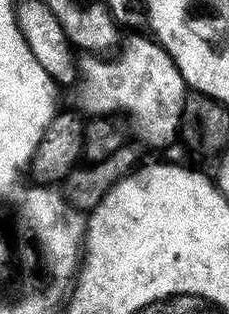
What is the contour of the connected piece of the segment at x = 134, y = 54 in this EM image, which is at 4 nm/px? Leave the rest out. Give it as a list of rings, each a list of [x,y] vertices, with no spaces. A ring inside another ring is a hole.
[[[141,32],[134,34],[137,34],[134,38],[126,40],[125,47],[123,42],[120,47],[121,54],[98,56],[89,52],[81,56],[85,58],[76,59],[76,81],[71,86],[71,92],[73,92],[73,102],[78,107],[74,107],[85,116],[124,116],[132,137],[134,134],[138,138],[134,138],[138,143],[146,147],[147,145],[169,146],[173,141],[178,141],[181,132],[181,117],[185,108],[187,87],[175,60],[162,48],[160,42],[149,36],[144,38]]]

